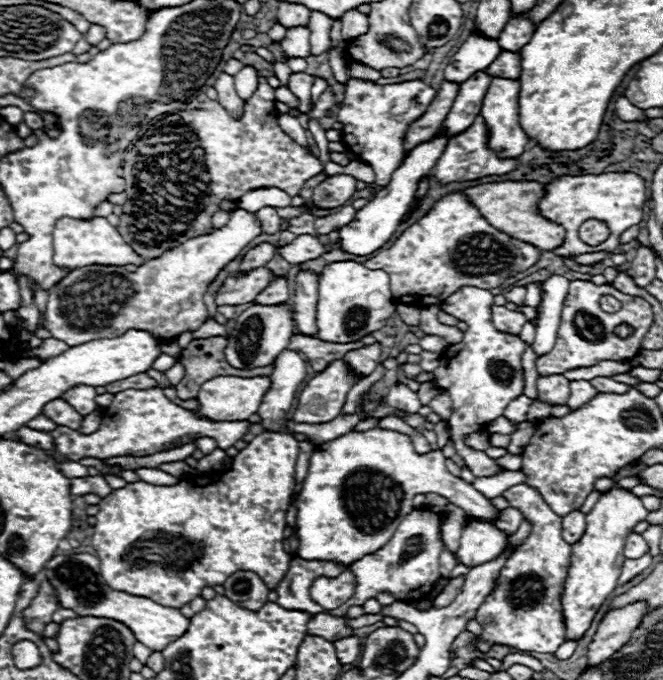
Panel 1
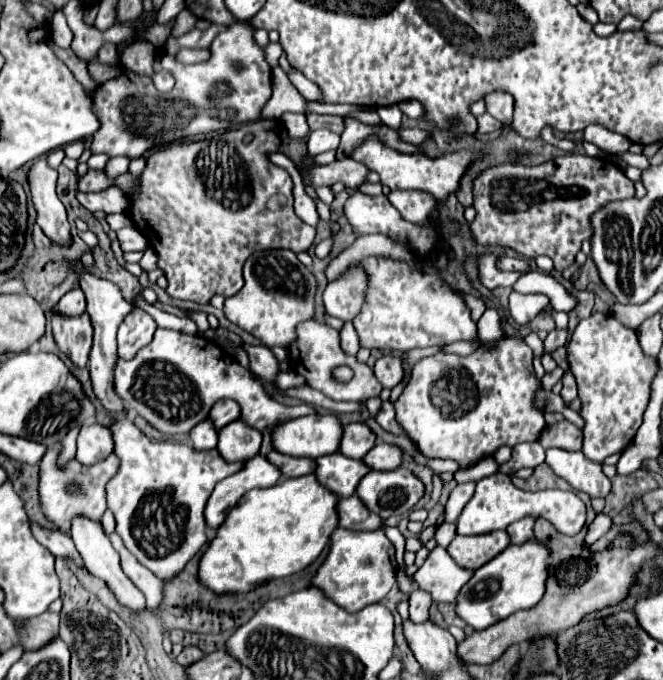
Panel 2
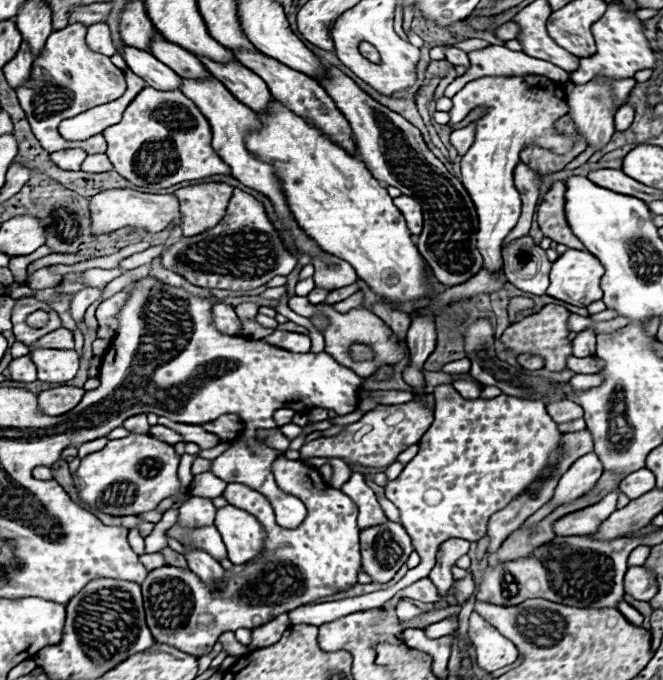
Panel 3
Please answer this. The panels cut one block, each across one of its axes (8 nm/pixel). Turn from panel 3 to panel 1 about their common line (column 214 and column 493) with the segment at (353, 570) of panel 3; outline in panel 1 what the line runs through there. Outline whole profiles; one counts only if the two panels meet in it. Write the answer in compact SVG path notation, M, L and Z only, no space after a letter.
M516 484L506 492L502 492L502 496L508 500L512 508L518 508L522 512L522 516L532 524L532 530L530 530L530 536L524 540L524 544L506 560L492 594L488 594L488 598L484 600L484 604L480 604L476 612L476 620L484 628L482 636L478 638L478 648L486 652L490 644L504 644L504 646L518 648L522 652L556 652L566 638L560 596L564 592L564 582L570 568L572 546L562 538L562 518L550 510L550 506L544 502L544 498L536 488L528 484Z

